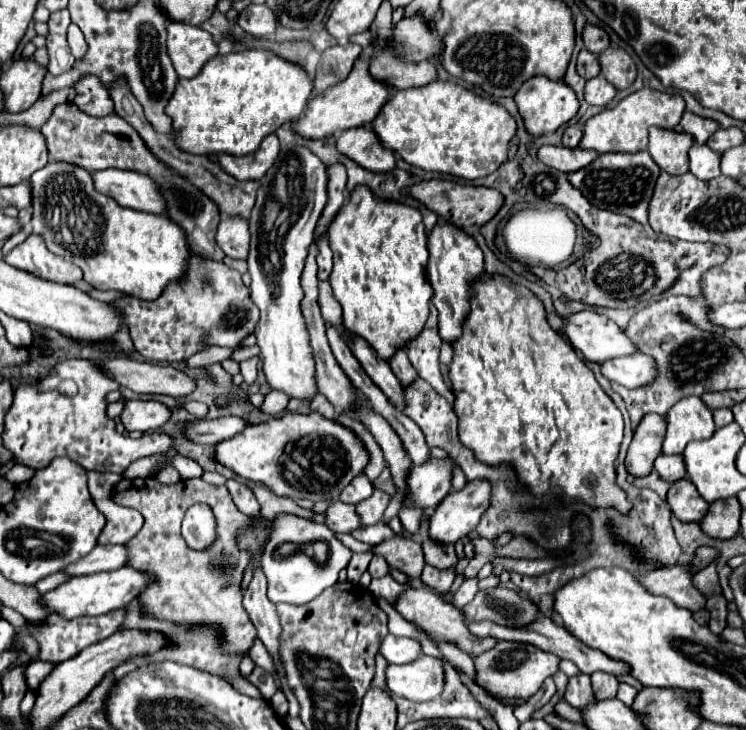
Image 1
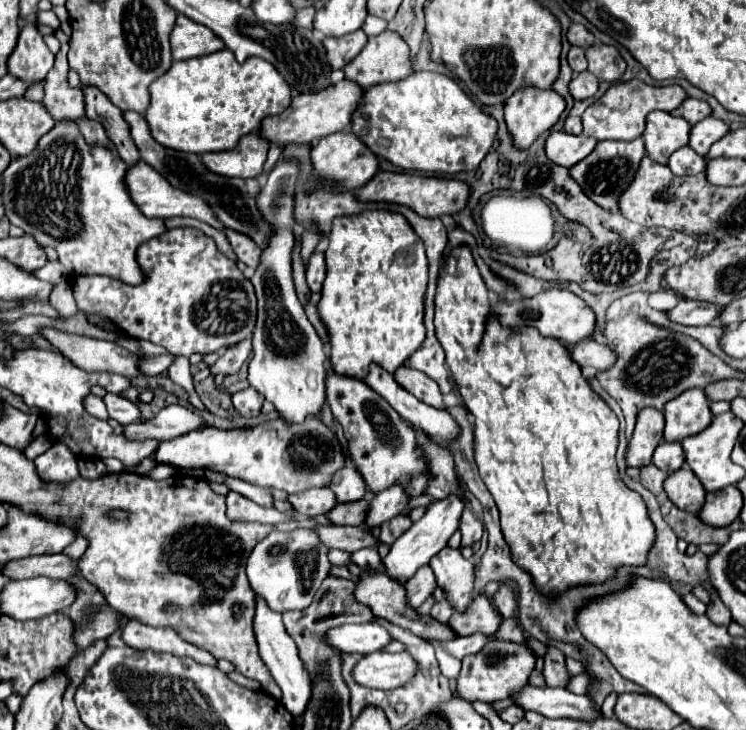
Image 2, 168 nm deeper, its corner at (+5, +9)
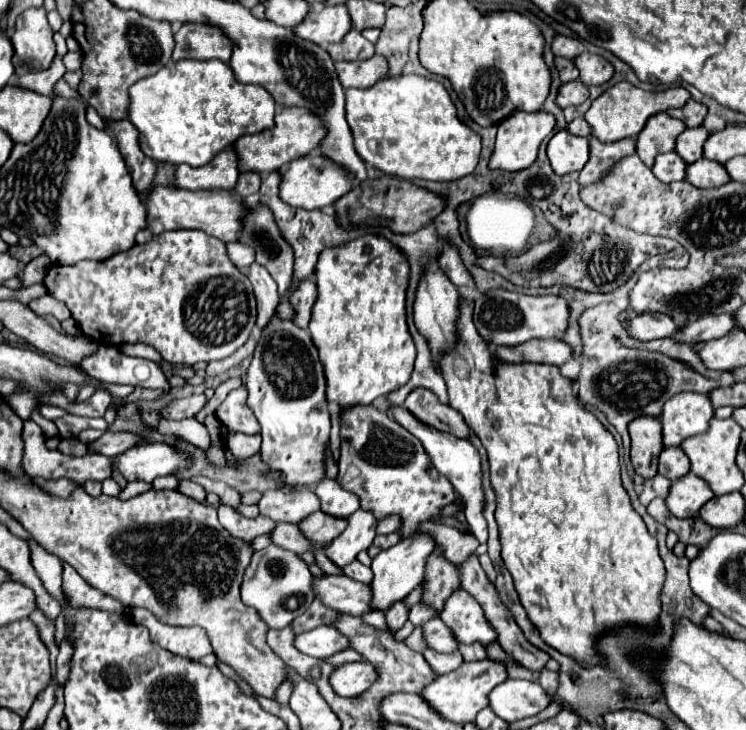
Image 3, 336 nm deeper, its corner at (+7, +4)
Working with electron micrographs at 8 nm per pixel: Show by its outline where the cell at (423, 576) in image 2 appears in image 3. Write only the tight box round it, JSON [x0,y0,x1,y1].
[385,600,409,632]

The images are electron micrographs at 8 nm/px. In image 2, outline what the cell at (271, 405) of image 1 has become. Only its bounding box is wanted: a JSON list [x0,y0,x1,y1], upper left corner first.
[231,387,265,417]

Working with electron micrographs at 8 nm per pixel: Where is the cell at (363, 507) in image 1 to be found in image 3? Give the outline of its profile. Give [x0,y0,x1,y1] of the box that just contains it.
[299,512,347,548]

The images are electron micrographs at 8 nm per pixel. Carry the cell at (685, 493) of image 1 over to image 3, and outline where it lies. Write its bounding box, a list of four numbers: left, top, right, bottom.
[665,472,715,518]

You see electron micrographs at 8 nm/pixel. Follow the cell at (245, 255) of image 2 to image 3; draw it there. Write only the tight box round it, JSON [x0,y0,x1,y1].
[247,262,279,328]

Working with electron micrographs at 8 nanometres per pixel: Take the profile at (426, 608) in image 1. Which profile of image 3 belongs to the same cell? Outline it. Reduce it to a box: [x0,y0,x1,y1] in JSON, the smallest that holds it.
[315,574,373,616]

